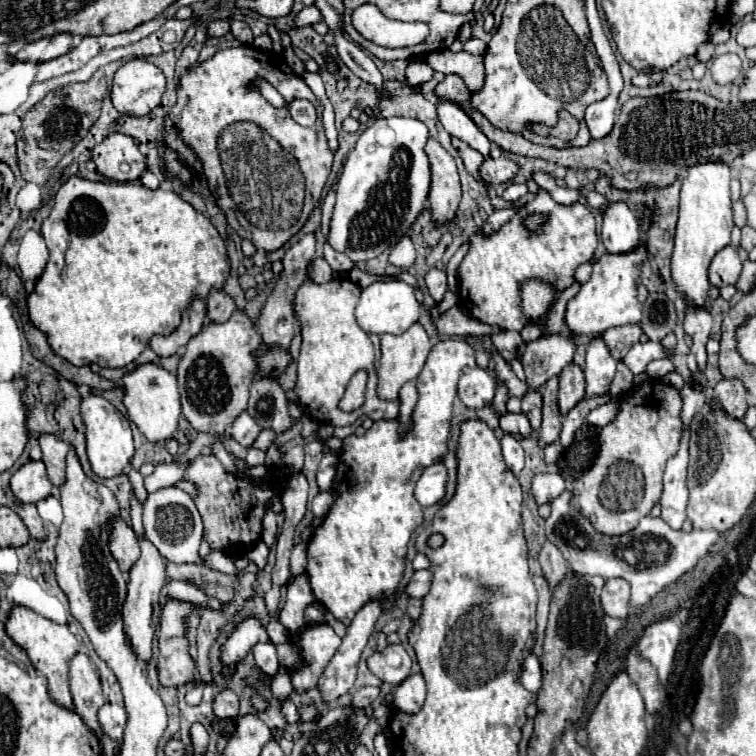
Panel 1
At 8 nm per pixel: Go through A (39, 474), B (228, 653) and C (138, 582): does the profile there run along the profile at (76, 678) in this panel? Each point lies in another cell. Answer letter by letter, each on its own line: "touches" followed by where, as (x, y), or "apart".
A: apart
B: apart
C: apart

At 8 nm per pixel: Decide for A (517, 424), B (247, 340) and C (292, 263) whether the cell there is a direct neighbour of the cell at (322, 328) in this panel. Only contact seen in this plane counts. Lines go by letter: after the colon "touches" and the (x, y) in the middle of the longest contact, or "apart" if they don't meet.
A: apart
B: apart
C: touches (295, 308)

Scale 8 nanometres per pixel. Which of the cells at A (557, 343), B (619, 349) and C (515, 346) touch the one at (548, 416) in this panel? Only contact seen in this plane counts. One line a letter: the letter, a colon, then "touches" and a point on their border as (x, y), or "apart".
A: touches (548, 379)
B: apart
C: apart

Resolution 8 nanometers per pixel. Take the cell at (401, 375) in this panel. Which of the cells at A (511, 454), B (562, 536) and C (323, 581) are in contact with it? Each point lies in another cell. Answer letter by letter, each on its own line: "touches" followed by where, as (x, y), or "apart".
A: apart
B: apart
C: touches (424, 363)

